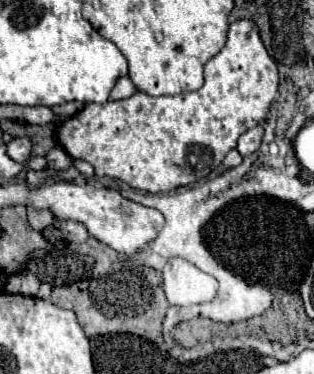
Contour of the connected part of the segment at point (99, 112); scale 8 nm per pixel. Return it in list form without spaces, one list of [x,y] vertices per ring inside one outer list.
[[[235,21],[229,25],[225,47],[211,61],[207,61],[205,85],[201,89],[161,97],[151,97],[137,91],[129,99],[89,103],[83,111],[59,127],[59,141],[73,159],[91,163],[95,175],[99,177],[113,177],[125,181],[133,189],[143,189],[149,193],[167,193],[201,181],[213,169],[217,169],[223,157],[237,147],[237,139],[265,119],[277,95],[277,85],[279,69],[269,57],[257,25],[253,21]]]

